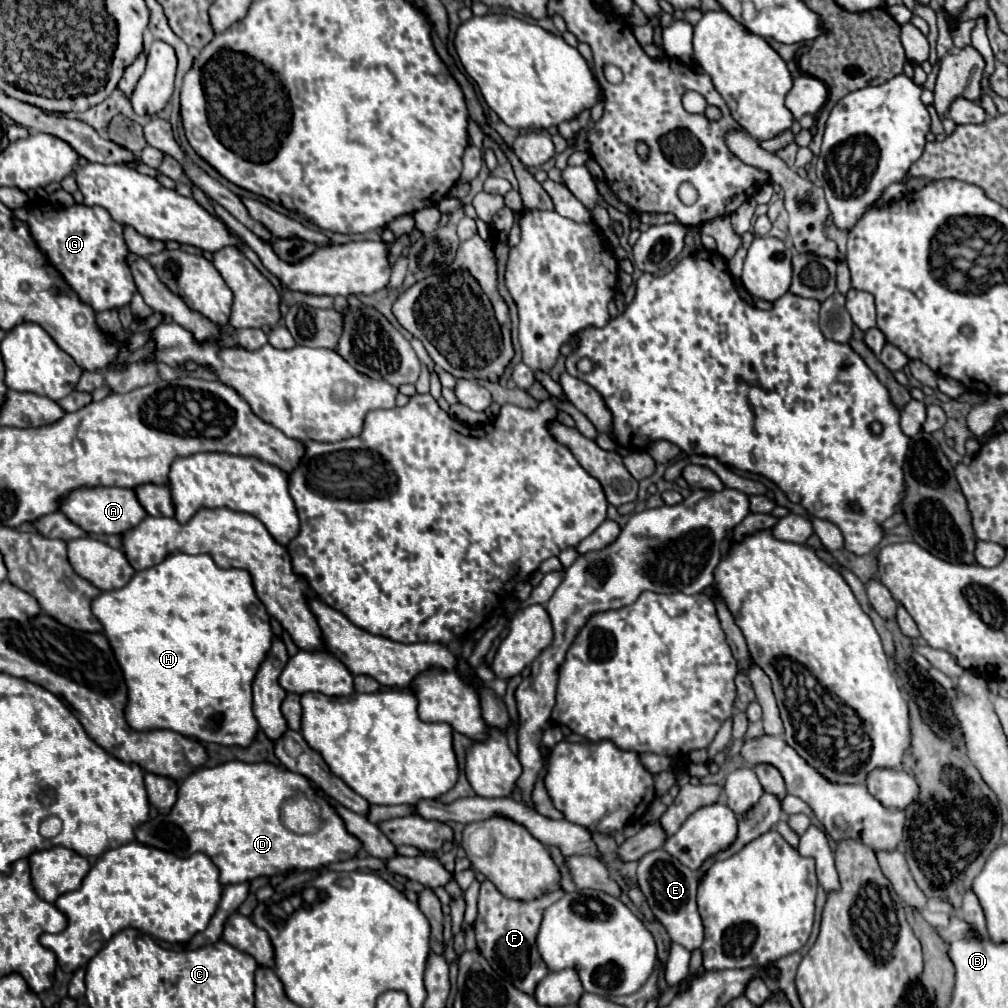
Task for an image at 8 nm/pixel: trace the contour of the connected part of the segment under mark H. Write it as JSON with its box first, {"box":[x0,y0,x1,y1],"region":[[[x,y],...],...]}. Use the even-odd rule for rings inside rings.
{"box":[92,554,272,748],"region":[[[172,554],[168,556],[162,564],[140,570],[134,574],[134,578],[130,580],[130,584],[126,584],[120,590],[112,590],[112,592],[102,592],[94,602],[92,602],[92,612],[94,616],[100,620],[100,624],[104,626],[104,634],[108,636],[112,650],[116,654],[116,660],[124,672],[124,680],[128,684],[128,708],[126,708],[126,720],[128,724],[138,730],[138,732],[150,732],[150,730],[174,730],[182,736],[200,740],[200,742],[214,742],[214,744],[222,744],[222,746],[240,746],[240,748],[248,748],[254,738],[256,732],[260,730],[254,714],[252,714],[252,680],[256,678],[256,668],[260,668],[260,664],[266,660],[268,648],[272,646],[272,628],[270,628],[270,614],[266,612],[266,608],[262,608],[260,600],[256,598],[254,592],[254,584],[252,584],[252,576],[246,570],[240,568],[218,568],[216,562],[212,560],[212,556],[208,554],[198,554],[198,556],[190,556],[190,554]],[[248,604],[256,604],[260,606],[258,612],[258,624],[254,620],[254,616],[248,614]]]}

